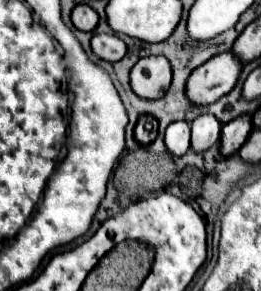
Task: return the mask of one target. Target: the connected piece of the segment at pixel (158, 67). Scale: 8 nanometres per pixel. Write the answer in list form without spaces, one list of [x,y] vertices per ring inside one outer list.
[[[150,55],[142,57],[132,73],[130,73],[130,85],[136,95],[144,99],[160,99],[172,81],[172,65],[162,55]]]

